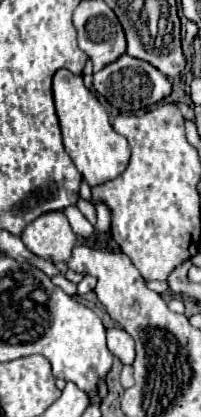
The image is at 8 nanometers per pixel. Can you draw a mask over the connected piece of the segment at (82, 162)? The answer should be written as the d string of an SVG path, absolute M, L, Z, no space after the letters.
M68 69L56 71L56 75L52 77L52 95L54 95L54 107L60 121L60 129L62 129L64 149L74 161L76 169L86 179L86 183L92 187L118 177L126 169L130 159L128 141L112 129L106 109L96 99L96 95L90 89L86 89L82 77L72 75Z

